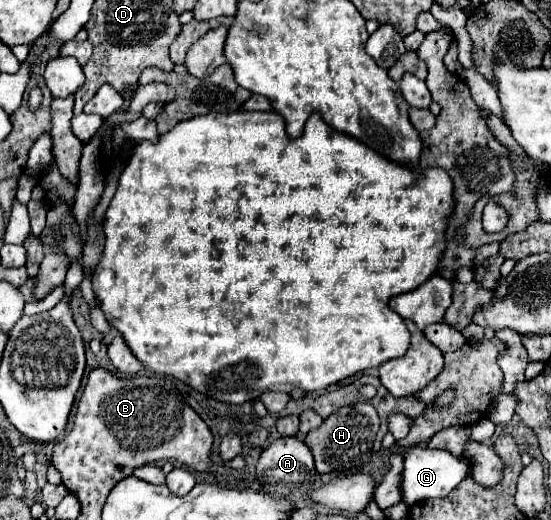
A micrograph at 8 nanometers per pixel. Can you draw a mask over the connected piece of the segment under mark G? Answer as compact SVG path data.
M413 446L405 450L405 460L403 460L403 474L401 474L401 496L405 504L415 504L421 500L431 500L431 498L443 498L447 496L465 476L469 474L469 464L465 458L455 458L447 450L431 450L431 448L421 448Z

